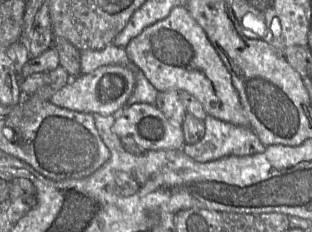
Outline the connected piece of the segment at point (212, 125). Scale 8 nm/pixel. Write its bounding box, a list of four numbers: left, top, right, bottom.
[183,115,266,162]

